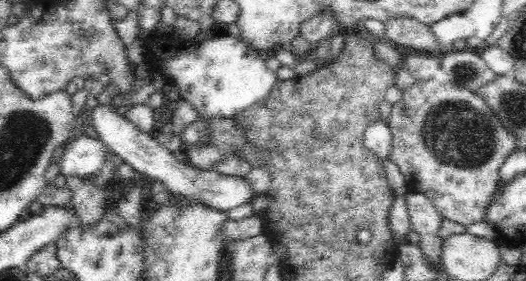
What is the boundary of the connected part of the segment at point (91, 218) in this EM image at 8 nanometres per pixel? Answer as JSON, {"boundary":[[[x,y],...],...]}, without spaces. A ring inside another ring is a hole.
{"boundary":[[[81,177],[65,178],[65,186],[73,193],[71,207],[75,209],[76,225],[93,228],[107,212],[107,190],[94,185],[91,179]]]}

